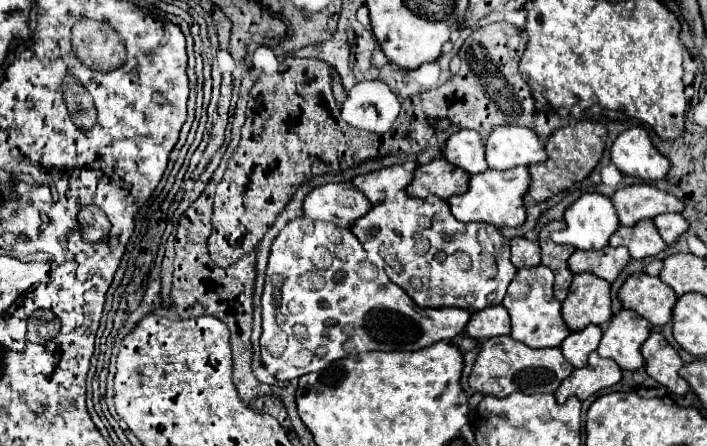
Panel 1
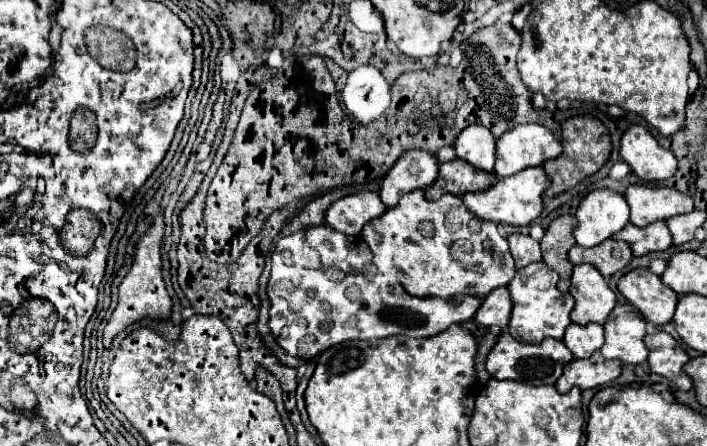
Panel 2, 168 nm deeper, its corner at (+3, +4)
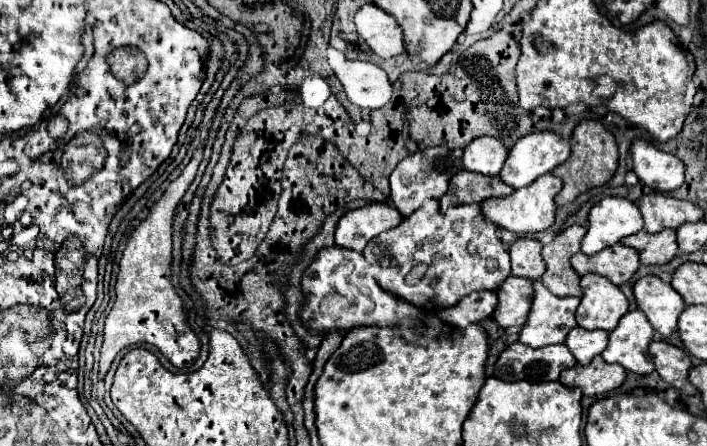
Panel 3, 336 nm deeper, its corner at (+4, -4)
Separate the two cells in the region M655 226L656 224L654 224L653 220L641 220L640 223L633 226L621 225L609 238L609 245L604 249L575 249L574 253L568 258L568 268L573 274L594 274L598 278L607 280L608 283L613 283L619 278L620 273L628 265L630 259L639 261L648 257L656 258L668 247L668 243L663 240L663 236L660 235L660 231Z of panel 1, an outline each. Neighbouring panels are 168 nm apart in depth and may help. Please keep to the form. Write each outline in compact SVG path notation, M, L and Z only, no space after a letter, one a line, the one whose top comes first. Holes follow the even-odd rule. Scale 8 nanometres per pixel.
M641 220L633 226L621 225L609 238L609 245L626 247L633 260L656 258L668 247L668 243L655 226L653 220Z
M607 245L604 249L598 250L575 249L568 258L568 268L573 274L594 274L608 283L613 283L630 259L630 253L624 246Z

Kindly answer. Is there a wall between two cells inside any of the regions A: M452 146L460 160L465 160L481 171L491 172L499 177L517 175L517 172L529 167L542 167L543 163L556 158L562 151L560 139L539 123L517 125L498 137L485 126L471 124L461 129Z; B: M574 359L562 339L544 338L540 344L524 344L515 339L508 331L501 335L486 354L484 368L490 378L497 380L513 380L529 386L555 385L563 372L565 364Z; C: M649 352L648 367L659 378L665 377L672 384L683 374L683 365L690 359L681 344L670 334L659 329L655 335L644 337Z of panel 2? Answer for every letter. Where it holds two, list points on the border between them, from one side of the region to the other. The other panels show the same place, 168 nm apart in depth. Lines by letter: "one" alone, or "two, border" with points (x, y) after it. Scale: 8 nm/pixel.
A: two, border (496, 137), (494, 155), (494, 172)
B: one
C: one

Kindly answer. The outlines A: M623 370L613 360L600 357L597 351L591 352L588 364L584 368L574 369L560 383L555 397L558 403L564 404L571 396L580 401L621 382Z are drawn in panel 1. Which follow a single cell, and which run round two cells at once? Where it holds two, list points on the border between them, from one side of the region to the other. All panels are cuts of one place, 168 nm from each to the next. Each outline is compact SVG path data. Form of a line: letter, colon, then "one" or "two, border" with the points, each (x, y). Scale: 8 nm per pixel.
A: one

